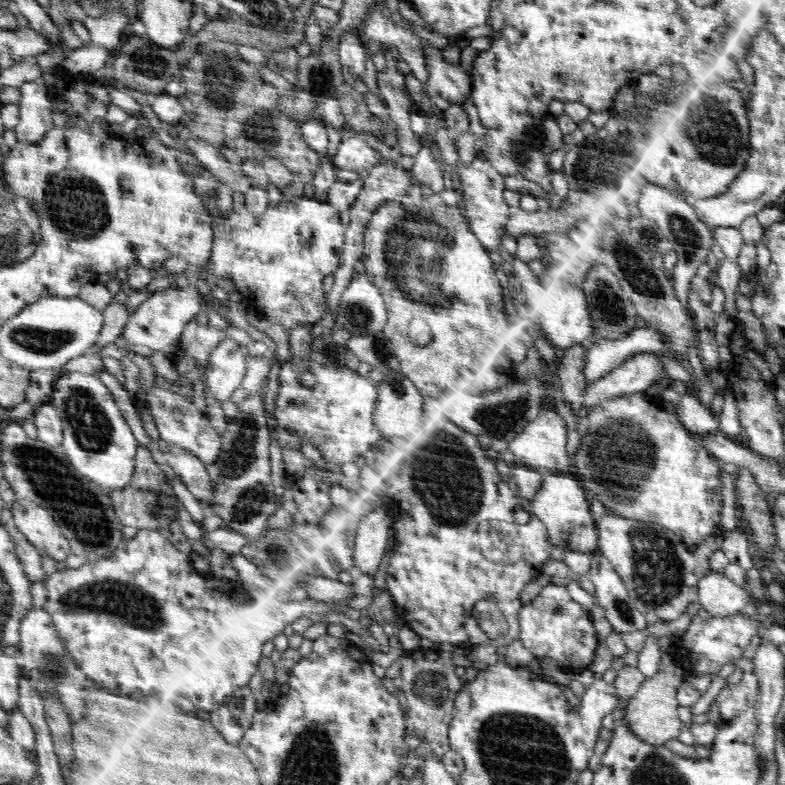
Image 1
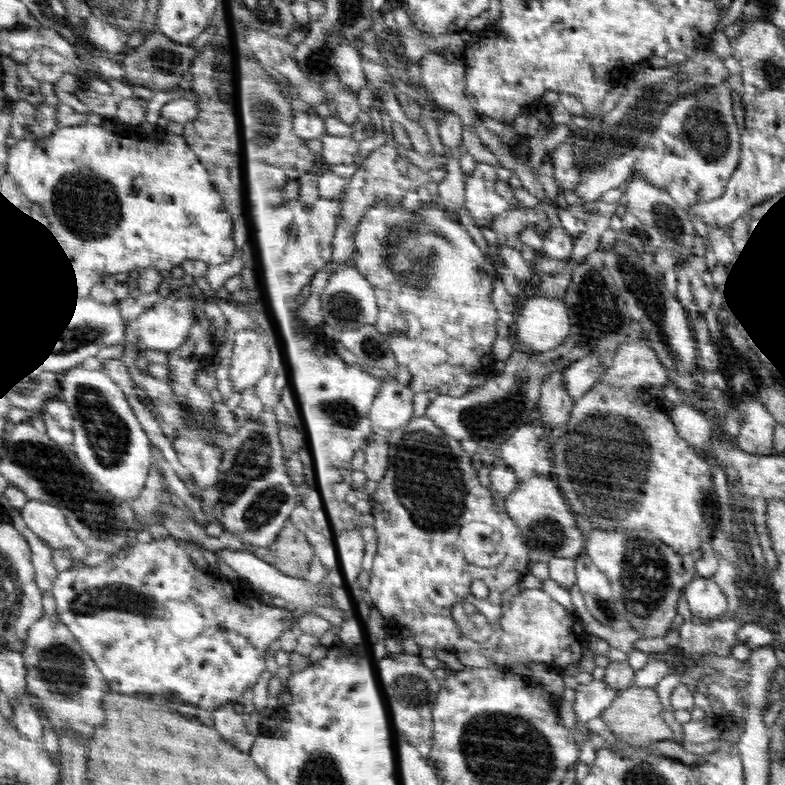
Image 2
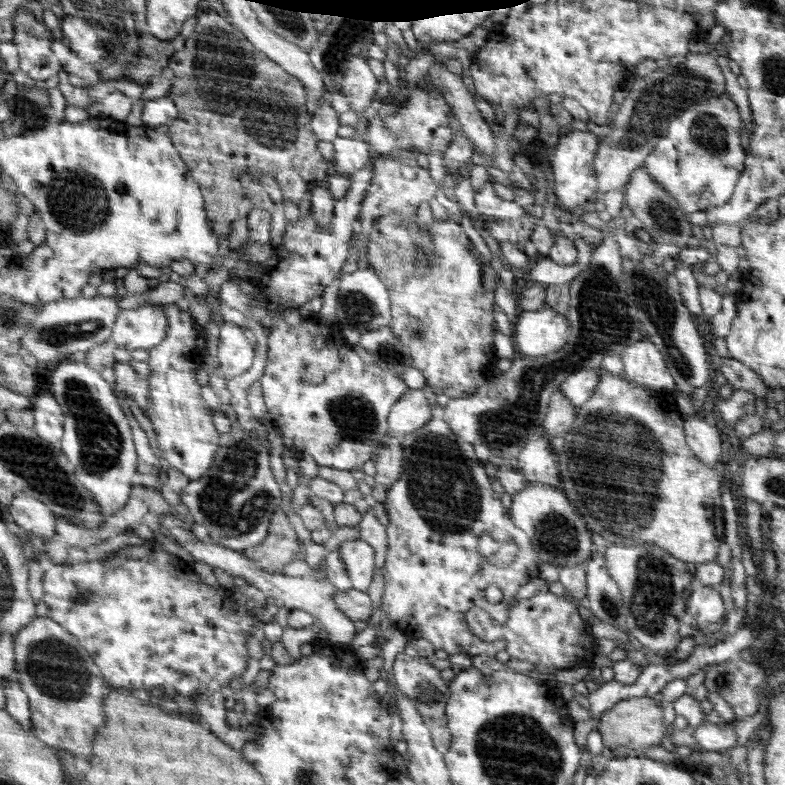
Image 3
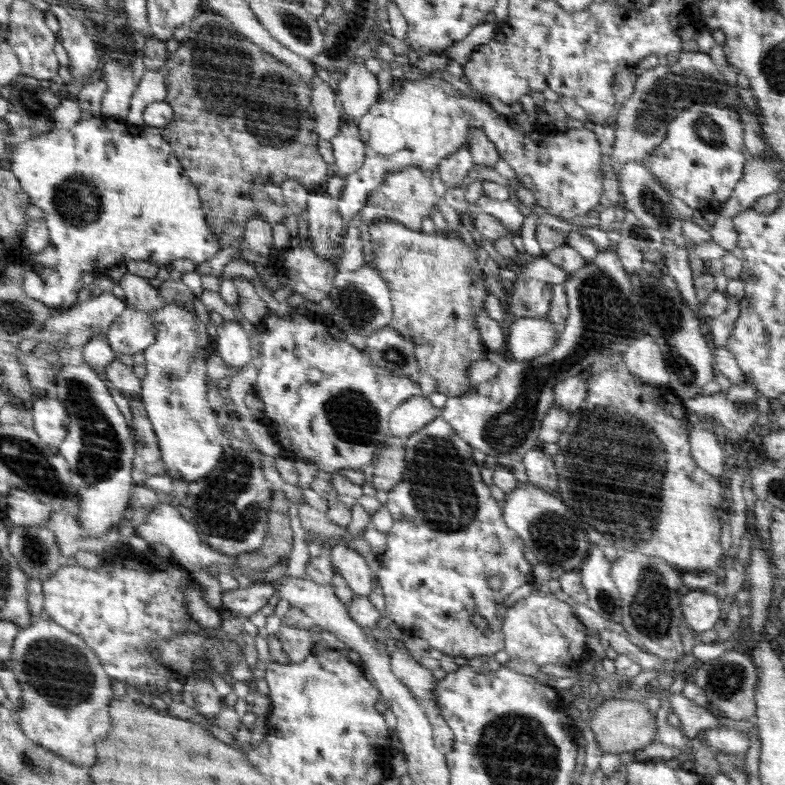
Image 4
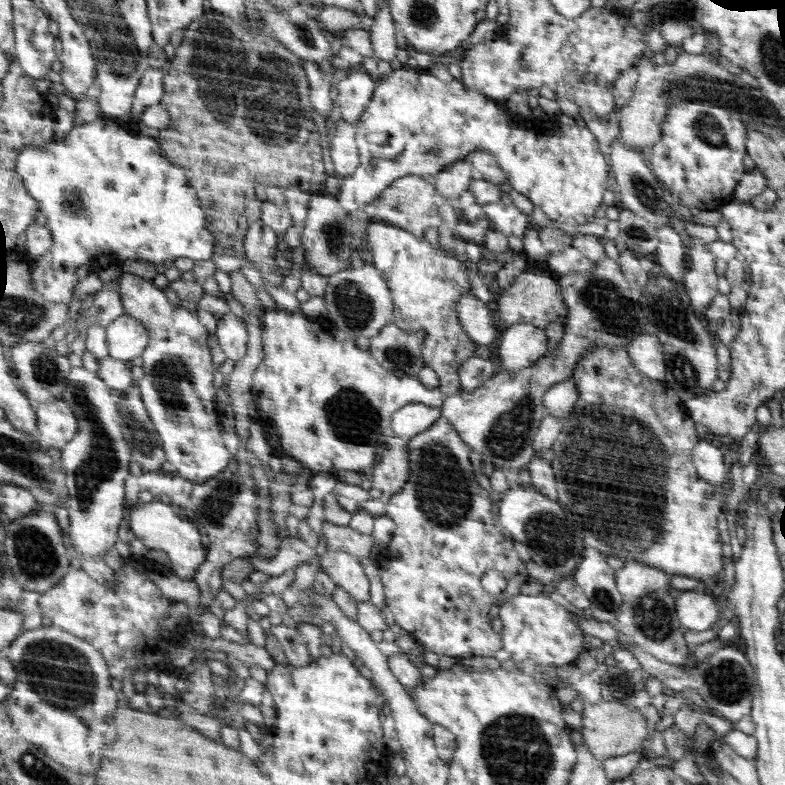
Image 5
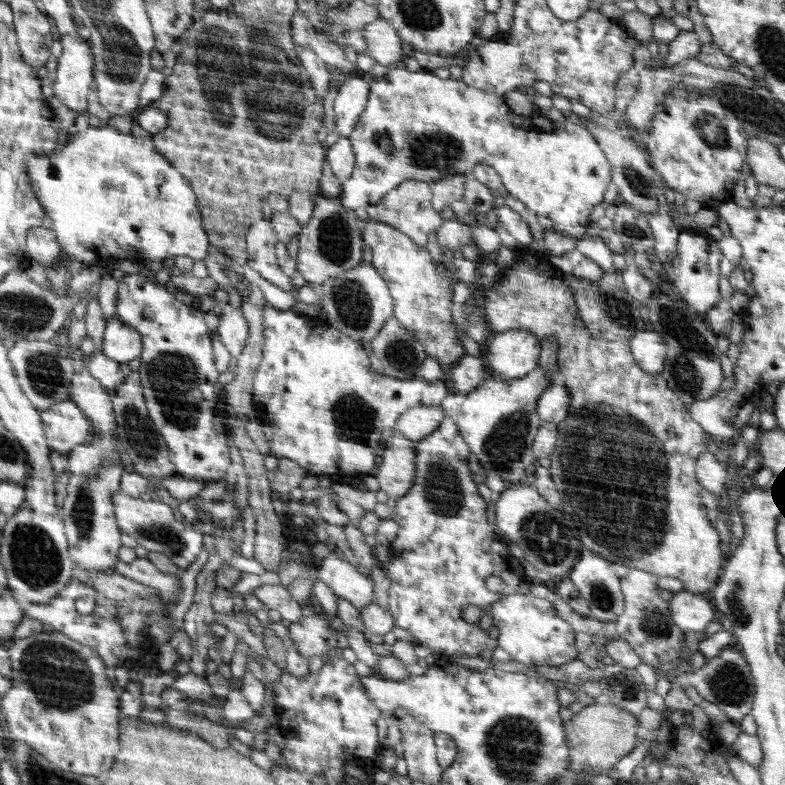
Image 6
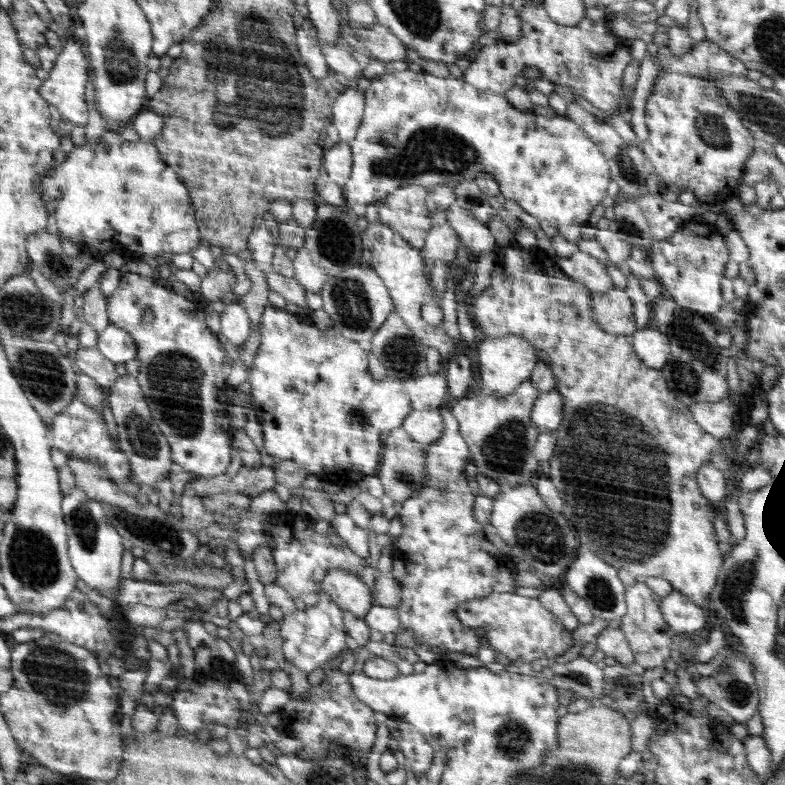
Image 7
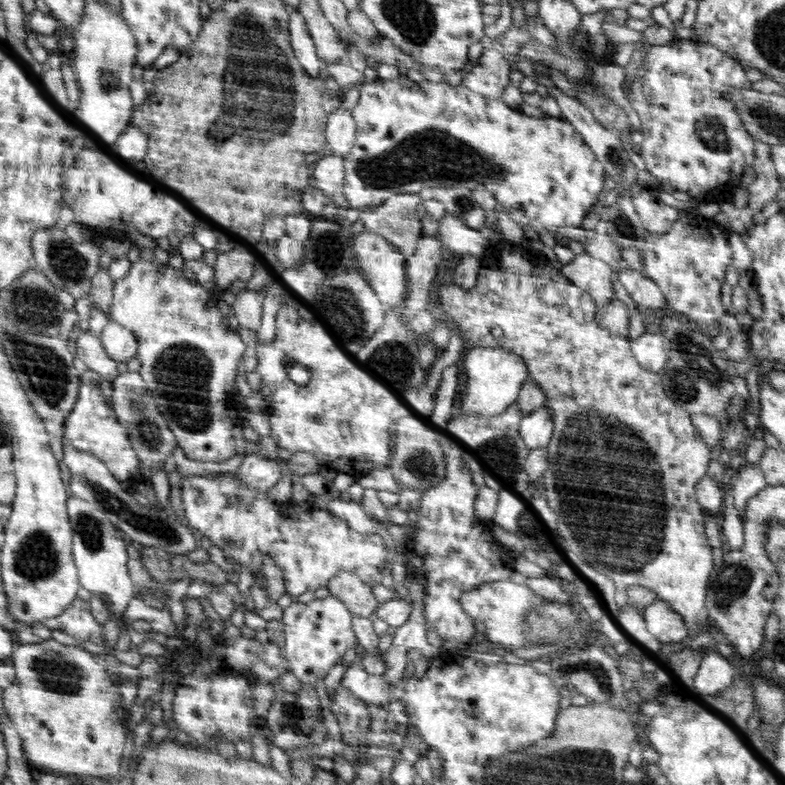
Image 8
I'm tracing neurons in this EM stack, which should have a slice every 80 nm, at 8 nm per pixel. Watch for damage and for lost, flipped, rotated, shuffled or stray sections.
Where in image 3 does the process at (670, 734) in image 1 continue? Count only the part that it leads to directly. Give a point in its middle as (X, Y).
(637, 723)

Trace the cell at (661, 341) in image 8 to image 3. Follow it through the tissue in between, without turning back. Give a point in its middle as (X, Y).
(643, 365)

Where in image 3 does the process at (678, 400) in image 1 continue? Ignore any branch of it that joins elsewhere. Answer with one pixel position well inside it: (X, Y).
(702, 437)

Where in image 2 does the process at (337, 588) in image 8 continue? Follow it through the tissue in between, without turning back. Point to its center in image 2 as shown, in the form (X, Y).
(347, 549)

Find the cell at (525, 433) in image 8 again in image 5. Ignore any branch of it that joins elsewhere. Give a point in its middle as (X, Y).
(561, 400)

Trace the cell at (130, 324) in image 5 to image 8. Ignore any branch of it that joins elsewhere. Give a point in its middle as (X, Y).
(122, 346)

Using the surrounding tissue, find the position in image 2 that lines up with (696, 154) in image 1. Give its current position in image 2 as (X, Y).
(688, 154)

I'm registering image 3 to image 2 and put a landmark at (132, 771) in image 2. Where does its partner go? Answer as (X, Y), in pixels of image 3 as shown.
(125, 767)

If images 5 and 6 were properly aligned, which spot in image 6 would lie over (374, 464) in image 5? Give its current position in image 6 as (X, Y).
(374, 464)

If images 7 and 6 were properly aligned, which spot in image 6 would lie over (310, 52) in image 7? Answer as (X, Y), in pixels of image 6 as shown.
(310, 52)

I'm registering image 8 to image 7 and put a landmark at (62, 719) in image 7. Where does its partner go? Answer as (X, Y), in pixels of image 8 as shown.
(65, 716)

